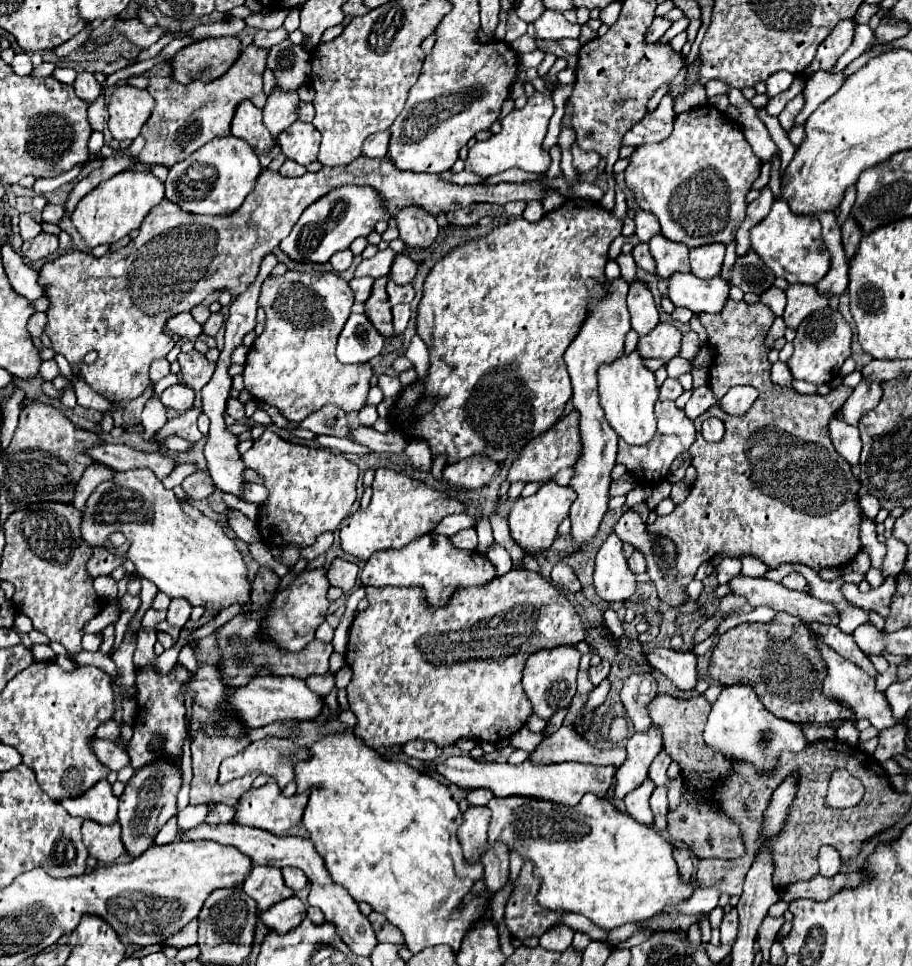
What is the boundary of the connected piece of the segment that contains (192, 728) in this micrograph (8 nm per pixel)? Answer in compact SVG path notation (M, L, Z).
M193 705L193 713L189 719L189 737L191 737L191 755L193 755L193 781L191 781L191 805L201 805L207 801L235 805L239 797L251 787L253 779L259 773L249 773L245 777L233 779L227 785L217 783L217 769L221 759L229 755L237 755L243 751L251 739L245 737L245 725L237 723L233 715L221 715L221 711L205 711L205 707Z

